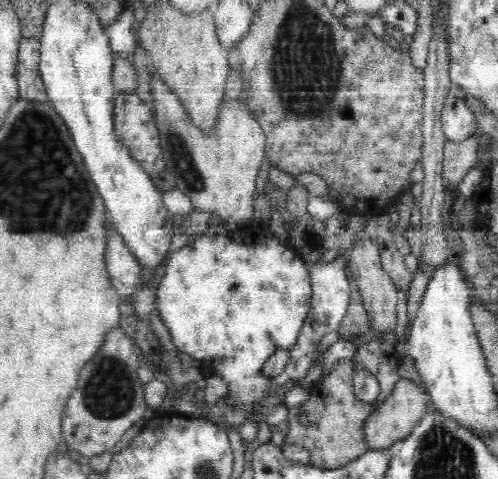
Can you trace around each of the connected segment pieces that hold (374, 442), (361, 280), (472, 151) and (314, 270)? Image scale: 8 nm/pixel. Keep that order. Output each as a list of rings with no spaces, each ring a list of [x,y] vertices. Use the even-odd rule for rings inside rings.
[[[401,378],[395,384],[392,394],[364,421],[363,433],[367,441],[367,450],[390,448],[396,441],[406,438],[429,410],[430,400],[422,385],[416,385],[410,379]]]
[[[356,240],[352,251],[346,253],[348,264],[356,289],[359,291],[362,306],[369,318],[369,328],[374,328],[378,332],[392,332],[396,328],[396,289],[394,282],[390,280],[387,272],[384,271],[380,261],[380,250],[376,248],[370,240]]]
[[[470,135],[463,141],[447,139],[444,145],[443,177],[448,180],[450,188],[478,166],[479,153],[476,135]]]
[[[340,256],[336,257],[333,262],[310,264],[312,284],[311,310],[302,325],[296,345],[292,346],[289,351],[289,361],[286,363],[285,369],[273,377],[276,386],[284,386],[284,384],[288,384],[292,380],[302,378],[311,367],[312,360],[314,360],[314,352],[322,338],[339,329],[340,323],[348,310],[352,291],[348,274],[346,274],[346,266],[346,262]]]

